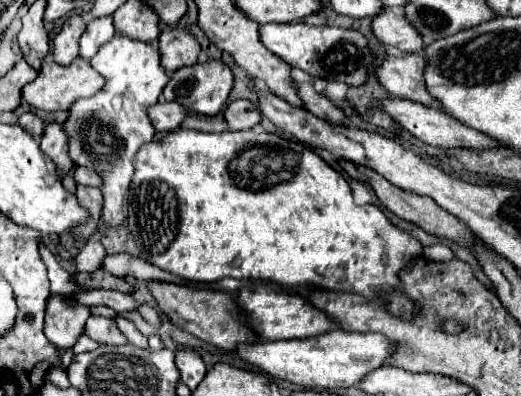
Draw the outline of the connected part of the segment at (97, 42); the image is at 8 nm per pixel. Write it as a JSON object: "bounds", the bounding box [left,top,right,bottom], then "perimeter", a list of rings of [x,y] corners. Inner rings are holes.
{"bounds":[79,17,115,59],"perimeter":[[[111,17],[91,19],[87,23],[85,33],[79,39],[79,57],[91,59],[103,43],[113,39],[113,35],[115,35],[115,29],[113,29],[113,19]]]}

